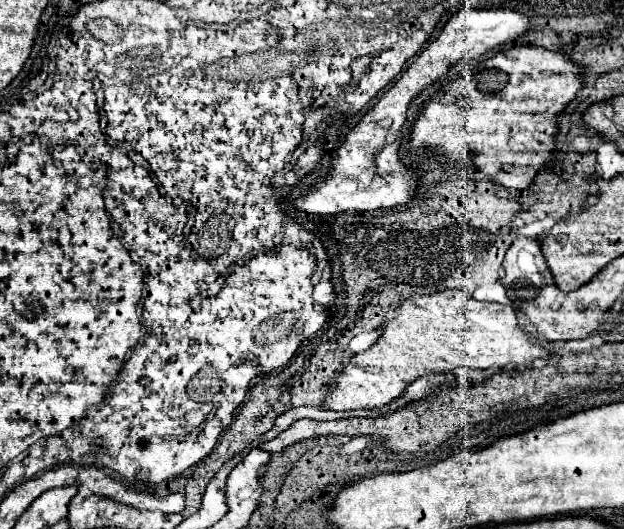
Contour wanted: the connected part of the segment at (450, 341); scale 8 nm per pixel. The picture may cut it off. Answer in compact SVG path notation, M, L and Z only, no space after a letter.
M450 289L436 295L412 295L400 303L400 315L384 323L384 335L374 347L354 355L336 385L328 391L326 407L334 411L374 409L400 397L406 385L422 375L454 373L456 369L488 371L488 369L520 369L532 367L538 359L552 353L534 345L530 335L518 325L518 313L510 305L482 303L472 295Z

